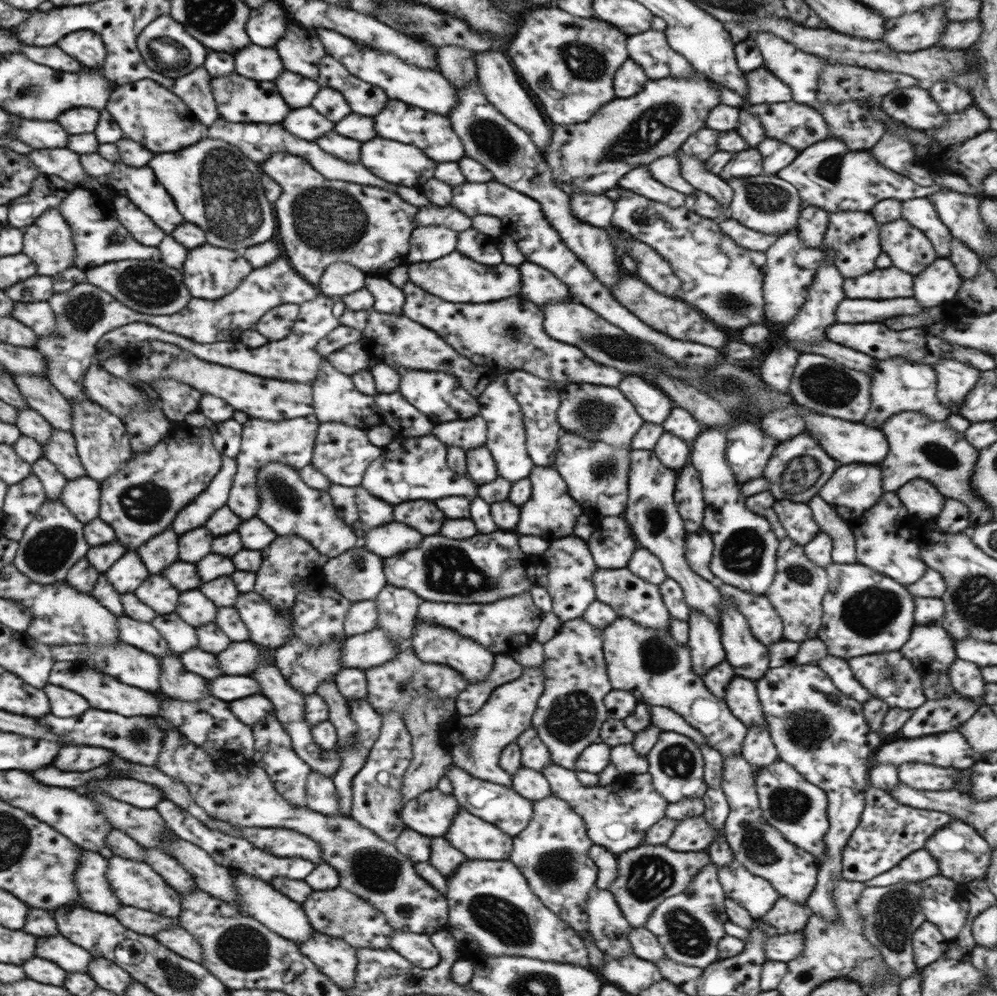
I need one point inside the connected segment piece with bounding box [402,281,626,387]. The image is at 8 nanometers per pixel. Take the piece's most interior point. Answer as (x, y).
(510, 332)

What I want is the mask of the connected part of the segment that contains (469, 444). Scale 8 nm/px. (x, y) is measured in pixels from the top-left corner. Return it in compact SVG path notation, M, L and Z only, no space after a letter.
M477 414L468 420L456 419L436 423L429 432L447 447L457 444L465 453L482 446L487 441L487 422Z

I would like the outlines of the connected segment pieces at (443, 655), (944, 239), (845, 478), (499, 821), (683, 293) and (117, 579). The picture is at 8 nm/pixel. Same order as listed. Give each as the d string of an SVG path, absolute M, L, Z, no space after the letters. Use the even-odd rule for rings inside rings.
M428 622L416 626L416 632L410 640L411 646L422 662L435 662L451 666L452 669L462 673L466 682L476 684L483 681L491 673L495 655L482 648L480 644L472 641L470 638L458 636L454 630L432 626Z
M926 198L901 201L901 218L921 230L933 244L940 258L948 258L951 251L951 232L940 220L933 204Z
M839 464L819 494L840 518L850 522L876 505L885 492L882 484L882 472L870 464Z
M448 766L446 778L452 784L454 798L460 808L466 809L470 814L480 817L486 822L497 826L504 834L515 837L527 826L533 815L533 803L521 794L518 794L512 787L497 785L488 781L481 781L469 775L468 772L454 766Z
M620 185L615 186L615 189L619 192L619 194L621 194L622 197L618 197L615 202L615 209L611 218L612 226L619 228L619 230L625 231L627 234L630 234L636 241L640 241L648 246L651 246L658 254L660 254L660 256L662 256L662 258L664 258L664 260L666 260L666 262L672 267L674 274L680 279L680 289L678 289L675 294L676 299L690 304L690 306L694 307L696 310L700 310L702 314L706 314L706 318L710 318L712 322L716 322L716 324L720 324L720 326L726 326L726 328L730 328L730 330L742 330L742 328L746 328L747 326L750 326L750 324L760 324L760 320L762 320L762 324L764 324L765 302L763 297L762 282L764 281L765 263L767 262L765 252L748 250L744 247L738 246L738 244L736 244L730 236L725 235L722 232L719 221L704 218L703 216L688 210L685 205L674 207L668 206L663 202L656 202L642 196L641 194L636 194L631 190L621 187Z
M126 552L106 573L120 594L133 593L150 576L136 552Z

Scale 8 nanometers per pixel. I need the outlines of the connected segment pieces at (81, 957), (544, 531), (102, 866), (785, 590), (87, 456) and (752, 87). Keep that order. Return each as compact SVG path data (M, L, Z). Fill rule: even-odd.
M60 933L35 938L37 938L34 951L36 957L55 963L66 972L88 974L92 956L87 950L70 942Z
M535 466L529 479L532 481L532 496L520 507L520 520L514 531L518 535L540 536L549 543L573 535L578 517L585 509L572 499L568 486L557 469Z
M84 851L79 856L73 877L84 908L113 915L124 906L115 897L105 877L106 869L107 858L99 852Z
M768 491L754 494L746 500L748 510L768 520L772 532L778 537L778 566L771 587L766 597L773 604L778 617L783 623L783 638L792 642L803 643L808 639L816 639L822 626L824 595L828 592L829 578L825 568L814 565L804 553L804 546L794 542L782 527L774 510L775 499Z
M70 401L72 407L71 433L75 438L77 453L84 465L86 475L98 483L118 472L133 457L125 424L119 416L108 412L94 401Z
M761 67L746 73L747 95L746 104L769 104L788 102L792 100L791 88L770 73L770 70Z

